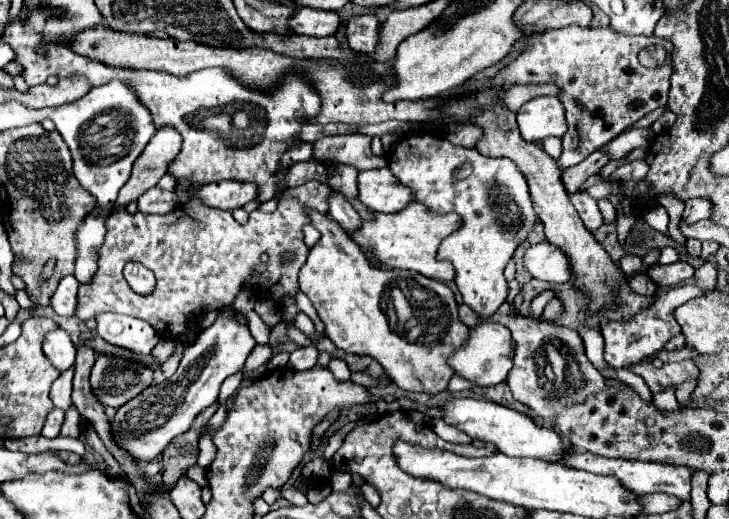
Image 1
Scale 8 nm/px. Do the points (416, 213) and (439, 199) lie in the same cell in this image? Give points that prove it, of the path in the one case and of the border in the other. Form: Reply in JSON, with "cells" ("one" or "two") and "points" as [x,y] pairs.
{"cells":"two","points":[[415,201],[424,204],[431,215],[454,213],[460,216],[461,226],[455,232],[449,233],[449,236],[444,238],[444,241],[439,246]]}

